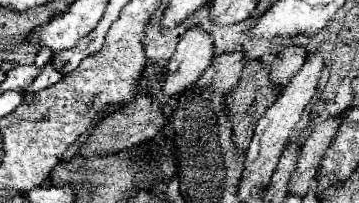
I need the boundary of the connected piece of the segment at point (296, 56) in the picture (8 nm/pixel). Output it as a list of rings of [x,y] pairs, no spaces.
[[[288,46],[284,48],[274,64],[272,64],[272,70],[270,70],[270,80],[272,84],[280,90],[284,88],[296,74],[298,74],[298,68],[302,68],[306,60],[306,52],[304,52],[304,46]]]

